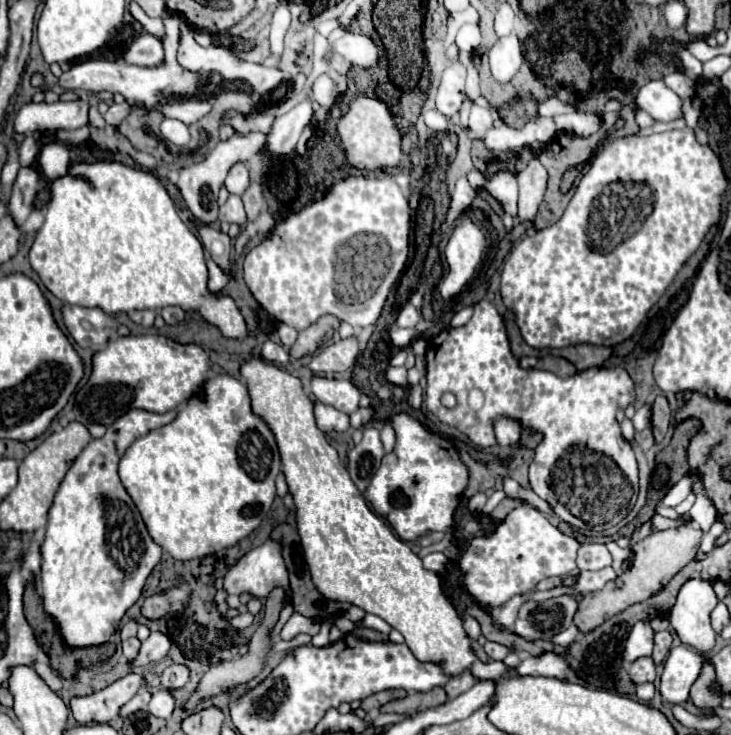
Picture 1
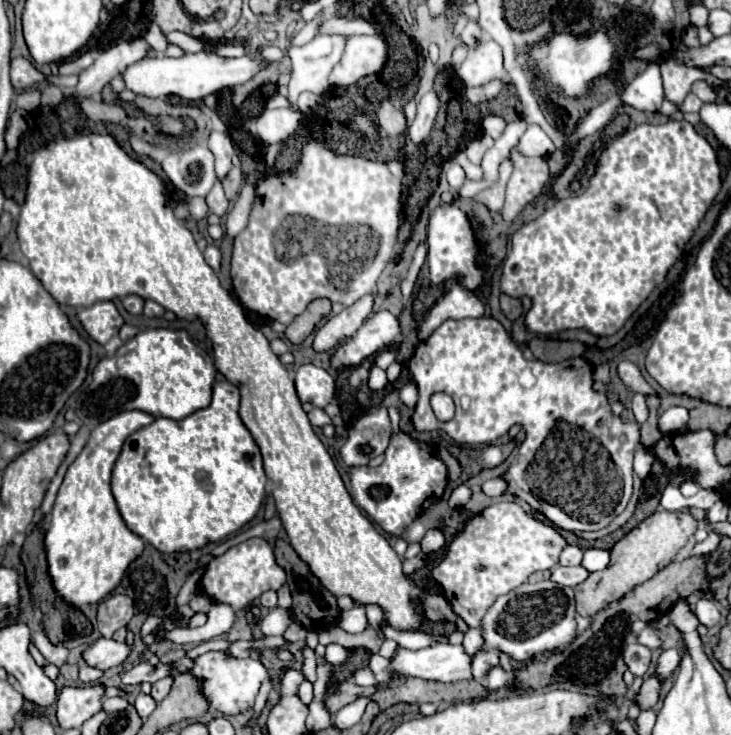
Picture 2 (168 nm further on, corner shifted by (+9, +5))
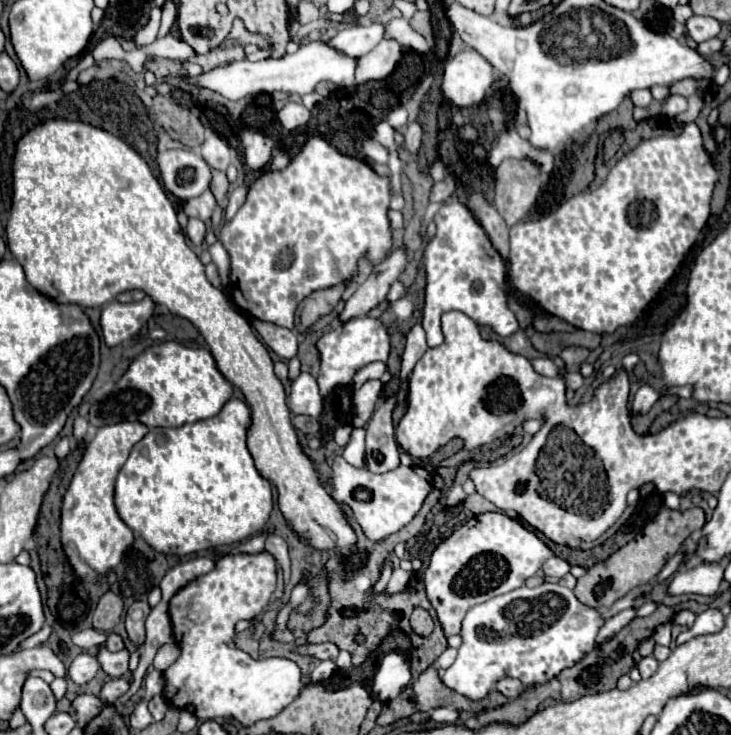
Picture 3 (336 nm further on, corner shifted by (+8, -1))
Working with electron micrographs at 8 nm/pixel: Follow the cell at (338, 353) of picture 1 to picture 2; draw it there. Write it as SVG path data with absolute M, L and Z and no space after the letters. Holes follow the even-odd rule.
M364 296L360 298L354 306L344 308L340 314L330 316L328 322L316 332L314 336L314 350L316 352L330 352L336 346L340 346L346 338L350 338L368 318L368 314L372 312L372 296Z

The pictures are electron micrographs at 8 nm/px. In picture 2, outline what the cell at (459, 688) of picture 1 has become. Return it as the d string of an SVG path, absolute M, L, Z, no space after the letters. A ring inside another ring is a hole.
M470 628L466 634L464 634L464 642L462 646L466 648L466 652L470 652L470 656L474 656L484 644L482 644L482 628Z

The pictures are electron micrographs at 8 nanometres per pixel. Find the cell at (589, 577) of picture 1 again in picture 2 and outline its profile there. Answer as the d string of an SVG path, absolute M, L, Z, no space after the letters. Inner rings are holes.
M556 566L556 568L552 570L550 580L554 580L556 584L574 588L574 586L578 586L580 582L584 582L588 576L590 576L590 572L588 572L584 566L568 566L568 568Z

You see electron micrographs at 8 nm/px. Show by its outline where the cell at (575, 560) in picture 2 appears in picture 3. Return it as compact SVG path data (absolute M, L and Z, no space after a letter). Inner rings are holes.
M551 556L551 558L547 558L547 562L543 562L543 572L545 572L545 576L561 578L561 576L565 576L565 574L569 572L569 568L571 568L571 566L569 566L565 560L557 558L557 556Z

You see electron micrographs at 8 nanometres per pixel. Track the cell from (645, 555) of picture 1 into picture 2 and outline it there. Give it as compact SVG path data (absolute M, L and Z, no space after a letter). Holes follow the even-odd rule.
M658 510L652 516L648 516L642 524L638 524L634 530L630 530L622 540L618 540L610 554L610 566L600 572L592 572L582 584L574 588L576 594L576 608L580 616L594 616L598 610L606 608L610 602L622 598L626 592L636 588L638 584L644 584L650 580L656 572L660 572L664 566L668 566L676 554L686 546L688 538L696 532L698 522L686 514L686 512L666 512Z

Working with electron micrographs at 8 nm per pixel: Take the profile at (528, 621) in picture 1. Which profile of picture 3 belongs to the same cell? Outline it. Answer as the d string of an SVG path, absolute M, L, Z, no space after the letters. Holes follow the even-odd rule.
M543 582L537 588L521 586L517 590L511 590L507 594L489 598L487 602L473 606L465 618L459 636L463 638L463 644L459 646L459 656L451 668L441 672L443 684L447 684L457 694L469 698L469 700L483 700L491 692L491 688L501 678L519 678L527 688L547 684L551 678L555 678L561 670L575 666L579 658L585 658L595 648L595 636L599 628L603 626L603 616L597 608L583 606L573 590L561 586L561 584L549 584Z

